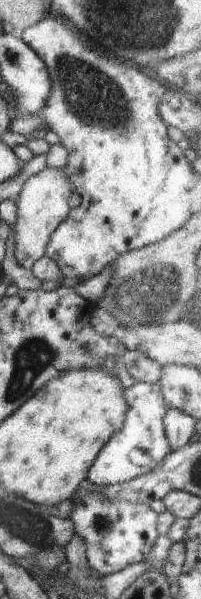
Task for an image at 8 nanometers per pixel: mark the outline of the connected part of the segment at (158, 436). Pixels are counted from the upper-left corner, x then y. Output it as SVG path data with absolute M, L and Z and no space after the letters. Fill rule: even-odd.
M135 382L132 387L124 389L124 399L127 405L124 425L120 431L116 431L110 437L88 471L87 480L100 487L125 483L142 476L159 465L173 451L163 427L164 413L167 408L159 383ZM134 449L148 453L146 457L148 465L136 465L134 461L130 461L130 453Z

